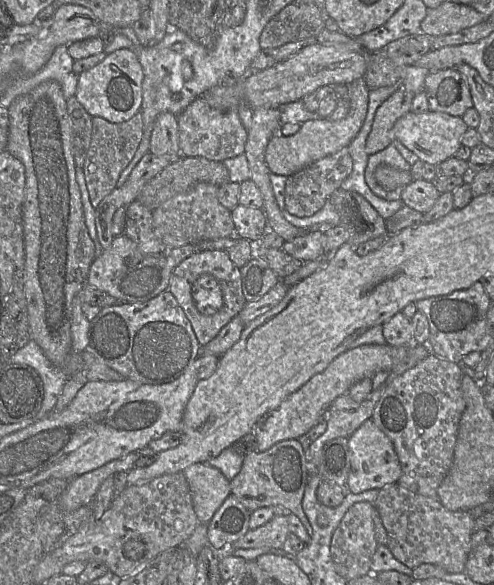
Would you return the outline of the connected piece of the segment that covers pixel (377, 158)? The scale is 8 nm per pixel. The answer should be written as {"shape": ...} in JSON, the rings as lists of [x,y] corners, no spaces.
{"shape":[[[393,144],[368,156],[364,177],[371,191],[380,198],[388,201],[401,200],[401,193],[405,186],[398,186],[394,190],[385,190],[380,184],[378,184],[375,178],[375,170],[381,164],[392,166],[400,171],[409,172],[411,172],[412,165],[402,157],[398,149]]]}

